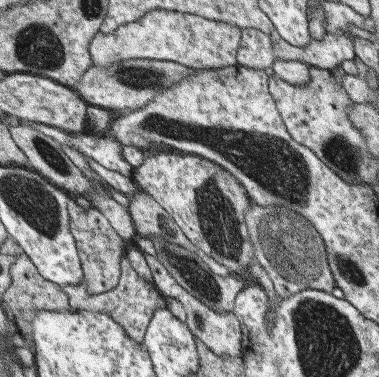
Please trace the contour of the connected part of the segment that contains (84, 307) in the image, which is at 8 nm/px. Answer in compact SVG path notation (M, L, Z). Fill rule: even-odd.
M128 245L126 248L127 254L124 256L123 261L122 285L116 287L116 289L113 289L112 291L108 291L106 293L93 294L88 291L89 283L86 281L86 279L80 284L64 285L63 288L68 292L68 295L70 295L71 304L73 307L77 308L78 311L109 313L112 317L116 318L118 322L121 322L121 324L125 326L129 334L138 343L144 345L146 336L148 335L150 329L150 324L152 324L154 321L155 313L161 307L169 308L169 301L167 300L168 297L163 294L163 291L158 286L142 277L142 274L134 267L134 264L128 255Z

